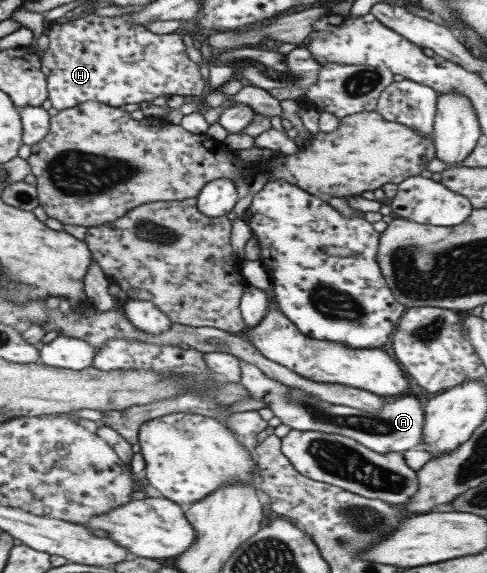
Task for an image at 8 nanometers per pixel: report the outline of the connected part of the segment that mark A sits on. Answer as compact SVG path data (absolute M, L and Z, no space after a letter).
M240 358L240 382L254 400L266 402L270 405L273 416L280 418L282 424L287 423L290 428L300 430L302 432L328 432L328 434L338 434L340 436L348 436L352 440L356 440L358 444L364 444L374 452L384 454L385 452L398 452L416 448L418 444L424 441L424 405L420 403L418 397L412 394L404 394L402 396L392 397L389 402L384 404L384 408L380 412L366 412L366 410L358 410L340 404L330 404L322 399L306 393L306 391L294 387L288 387L279 380L268 378L257 366L248 364Z

